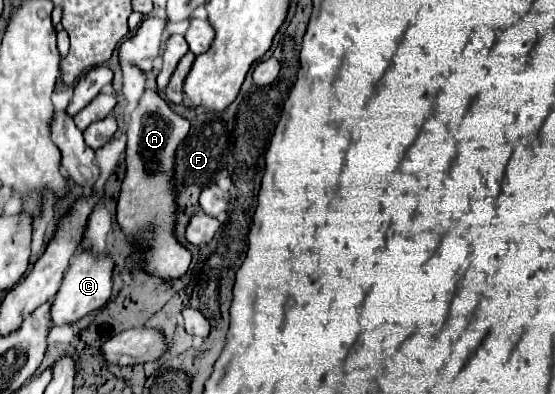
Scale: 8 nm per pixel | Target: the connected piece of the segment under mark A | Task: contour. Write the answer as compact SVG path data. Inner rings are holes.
M144 90L138 106L130 114L128 122L128 148L126 148L126 178L122 182L122 192L118 200L118 224L124 230L124 234L134 234L138 238L144 238L142 234L146 232L148 238L148 248L144 250L146 256L146 270L154 276L160 278L180 278L190 264L190 252L178 244L176 236L172 234L174 228L174 186L172 186L172 176L174 176L174 150L176 146L186 138L190 130L190 122L170 110L166 100L154 92L154 90Z

